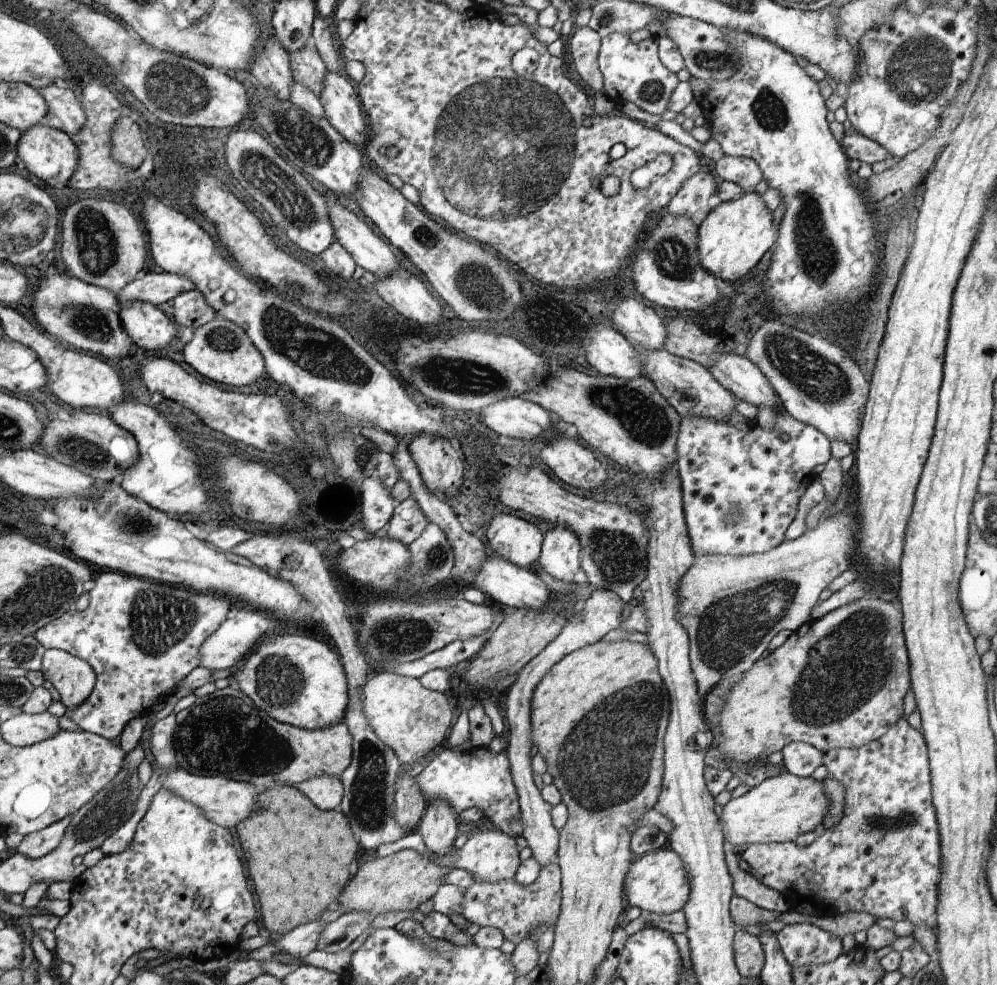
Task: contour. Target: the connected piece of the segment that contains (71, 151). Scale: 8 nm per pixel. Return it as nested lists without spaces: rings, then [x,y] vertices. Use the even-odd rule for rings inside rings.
[[[46,123],[38,124],[22,134],[19,148],[17,149],[26,170],[39,177],[52,187],[67,187],[74,174],[79,170],[79,149],[77,144],[69,137],[68,133],[47,126]]]

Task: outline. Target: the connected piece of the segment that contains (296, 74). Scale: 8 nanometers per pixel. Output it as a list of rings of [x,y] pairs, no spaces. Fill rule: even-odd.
[[[302,46],[299,50],[287,53],[290,57],[290,70],[293,80],[320,98],[328,70],[319,52]]]

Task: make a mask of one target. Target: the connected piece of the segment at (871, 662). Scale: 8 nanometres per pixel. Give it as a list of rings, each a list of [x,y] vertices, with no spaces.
[[[865,595],[804,624],[780,648],[734,678],[720,710],[717,730],[721,731],[721,739],[715,744],[724,759],[737,764],[770,757],[794,741],[814,746],[822,754],[831,749],[858,749],[882,737],[904,716],[903,698],[910,688],[909,657],[900,607],[896,602]]]

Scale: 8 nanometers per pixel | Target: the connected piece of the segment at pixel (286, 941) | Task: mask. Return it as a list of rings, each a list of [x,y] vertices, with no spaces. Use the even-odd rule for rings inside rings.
[[[319,921],[301,924],[293,928],[293,931],[288,932],[286,936],[276,937],[275,945],[282,952],[288,952],[292,956],[304,958],[317,948],[326,926],[328,926],[328,923]]]

